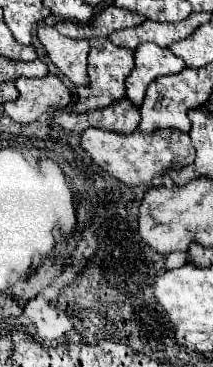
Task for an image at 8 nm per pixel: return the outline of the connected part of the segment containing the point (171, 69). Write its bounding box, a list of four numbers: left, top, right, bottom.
[127,44,185,108]

